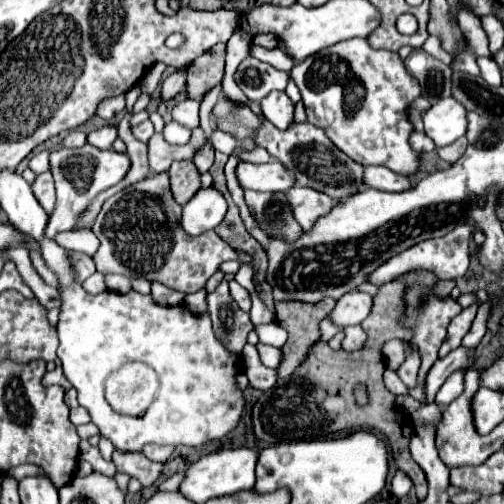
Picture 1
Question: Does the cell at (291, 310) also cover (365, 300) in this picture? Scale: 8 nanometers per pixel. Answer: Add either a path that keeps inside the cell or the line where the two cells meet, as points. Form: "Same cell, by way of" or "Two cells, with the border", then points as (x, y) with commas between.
Two cells, with the border (327, 318), (329, 312), (332, 312), (332, 309), (336, 304), (336, 300)

